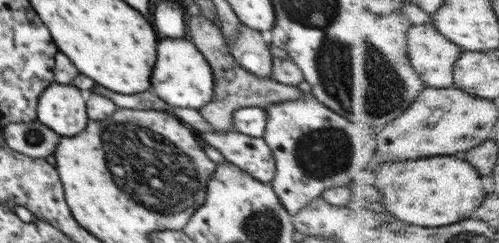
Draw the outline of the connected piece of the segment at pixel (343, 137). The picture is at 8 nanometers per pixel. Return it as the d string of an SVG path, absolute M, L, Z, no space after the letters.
M302 95L265 109L267 123L262 138L276 161L275 177L269 182L283 208L293 217L331 188L367 182L376 164L380 132L372 123L351 123L333 113L313 95Z

